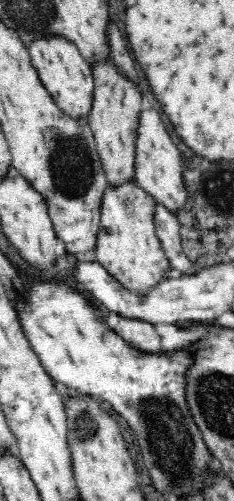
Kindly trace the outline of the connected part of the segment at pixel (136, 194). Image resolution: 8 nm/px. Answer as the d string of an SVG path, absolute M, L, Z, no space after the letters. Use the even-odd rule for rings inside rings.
M135 181L125 182L121 186L107 186L103 197L100 228L94 249L97 255L96 262L99 262L113 279L120 282L123 288L128 288L133 294L137 294L137 292L138 294L145 294L147 290L151 290L161 280L169 279L169 272L172 270L155 231L157 202L147 191L143 191Z

